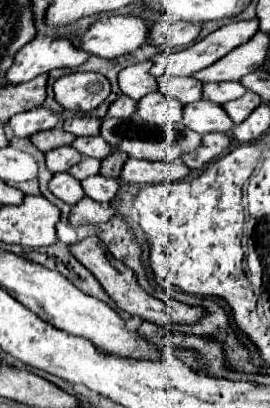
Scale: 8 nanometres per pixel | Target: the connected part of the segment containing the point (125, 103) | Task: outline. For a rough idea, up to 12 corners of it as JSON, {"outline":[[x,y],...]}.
{"outline":[[119,96],[107,110],[111,118],[129,118],[133,114],[131,98]]}

